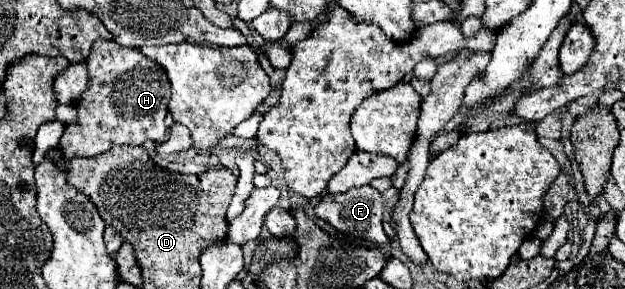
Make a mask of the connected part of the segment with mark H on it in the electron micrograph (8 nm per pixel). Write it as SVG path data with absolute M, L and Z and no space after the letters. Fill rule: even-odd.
M114 39L94 41L88 57L90 87L76 101L78 125L66 127L60 149L66 157L94 157L116 145L142 145L146 139L162 141L166 135L164 119L170 103L170 81L166 71L146 59L138 49L122 47Z

